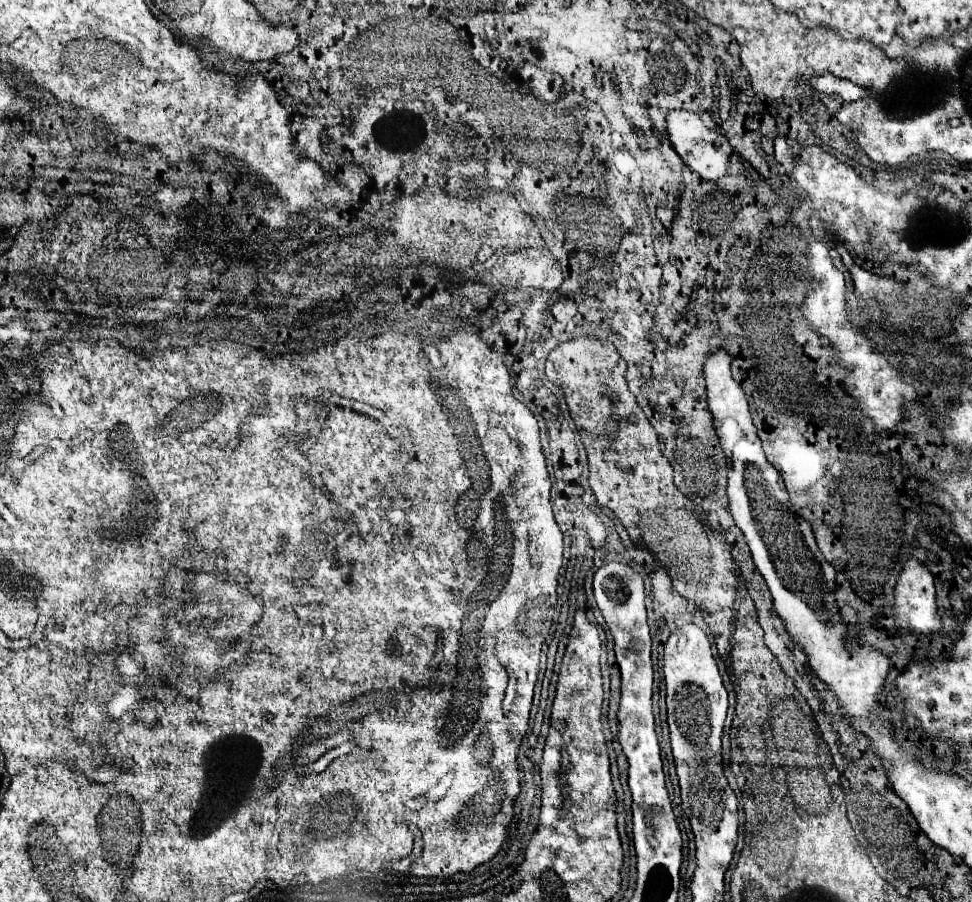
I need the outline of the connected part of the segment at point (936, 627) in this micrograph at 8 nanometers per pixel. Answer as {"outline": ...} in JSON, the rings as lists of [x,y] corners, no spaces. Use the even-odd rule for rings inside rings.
{"outline":[[[915,558],[907,560],[895,586],[897,624],[909,632],[941,632],[943,624],[937,616],[935,586],[931,572]]]}

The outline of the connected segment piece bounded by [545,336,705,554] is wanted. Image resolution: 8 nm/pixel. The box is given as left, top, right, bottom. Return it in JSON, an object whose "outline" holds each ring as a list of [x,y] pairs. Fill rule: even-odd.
{"outline":[[[583,336],[563,342],[555,350],[551,350],[545,364],[545,374],[563,390],[569,414],[583,438],[589,458],[589,484],[595,492],[597,502],[611,508],[615,516],[625,524],[631,540],[635,542],[635,534],[639,534],[639,544],[645,544],[645,548],[653,554],[655,548],[665,542],[665,536],[669,536],[669,532],[681,530],[681,526],[705,526],[705,516],[703,510],[673,484],[673,468],[661,454],[657,432],[649,424],[647,416],[639,412],[637,402],[627,388],[625,368],[625,360],[619,356],[611,342],[599,340],[595,336]]]}

